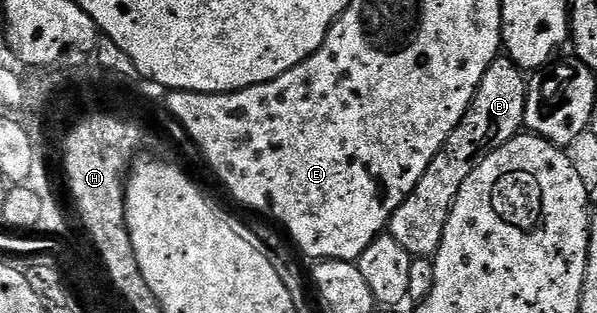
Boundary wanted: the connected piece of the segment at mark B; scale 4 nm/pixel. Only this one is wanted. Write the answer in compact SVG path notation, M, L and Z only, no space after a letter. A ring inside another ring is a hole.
M498 55L491 63L491 67L487 67L487 71L475 91L473 102L469 104L469 110L465 112L463 119L455 127L455 131L451 131L451 135L443 143L443 147L435 155L435 159L431 159L427 171L423 171L423 179L419 179L419 183L413 188L411 195L407 195L405 202L391 215L387 226L388 236L393 237L395 243L399 243L399 247L403 247L407 252L413 254L414 258L432 259L436 257L439 247L443 243L443 231L447 227L447 219L451 215L453 204L463 183L467 183L467 175L471 175L471 171L475 171L481 158L491 155L491 151L503 147L503 143L507 143L512 137L518 136L522 132L526 84L526 74L520 67L509 56Z

